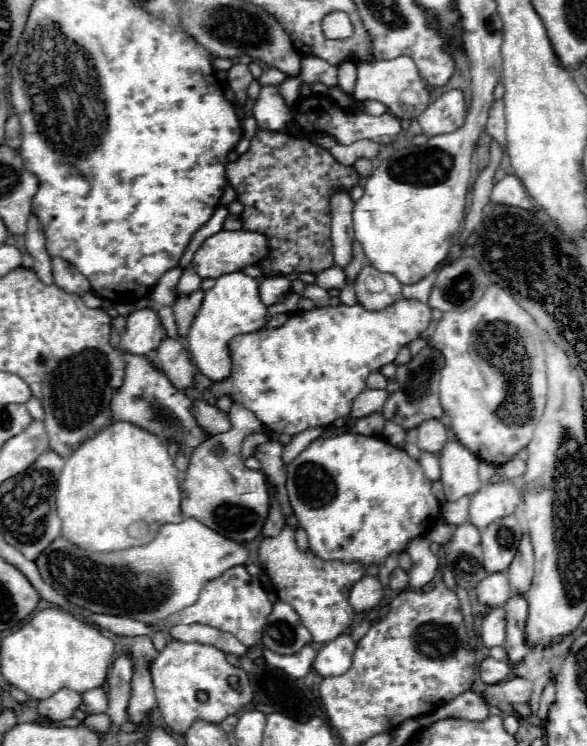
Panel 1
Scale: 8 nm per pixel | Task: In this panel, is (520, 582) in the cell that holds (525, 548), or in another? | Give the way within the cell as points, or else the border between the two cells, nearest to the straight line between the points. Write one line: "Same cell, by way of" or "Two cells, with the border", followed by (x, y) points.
Same cell, by way of (526, 565)

